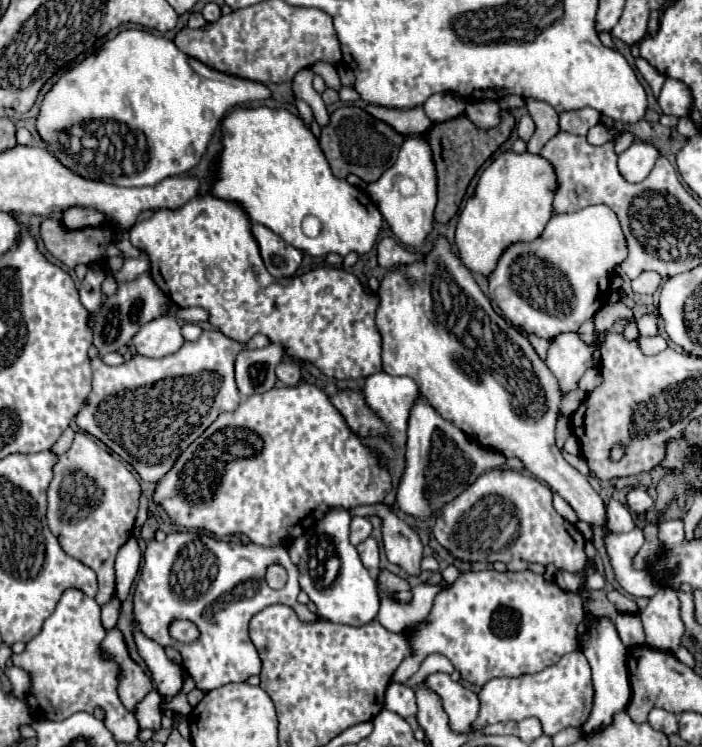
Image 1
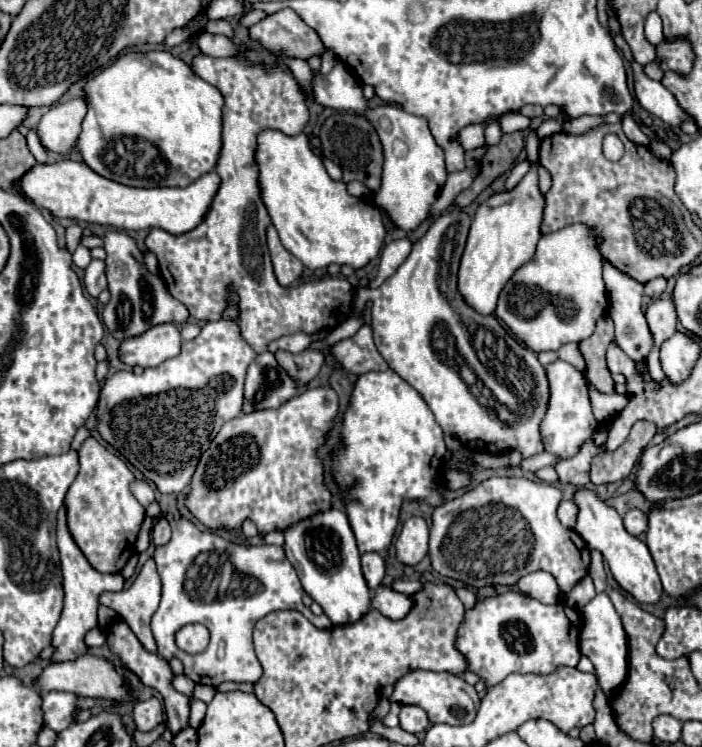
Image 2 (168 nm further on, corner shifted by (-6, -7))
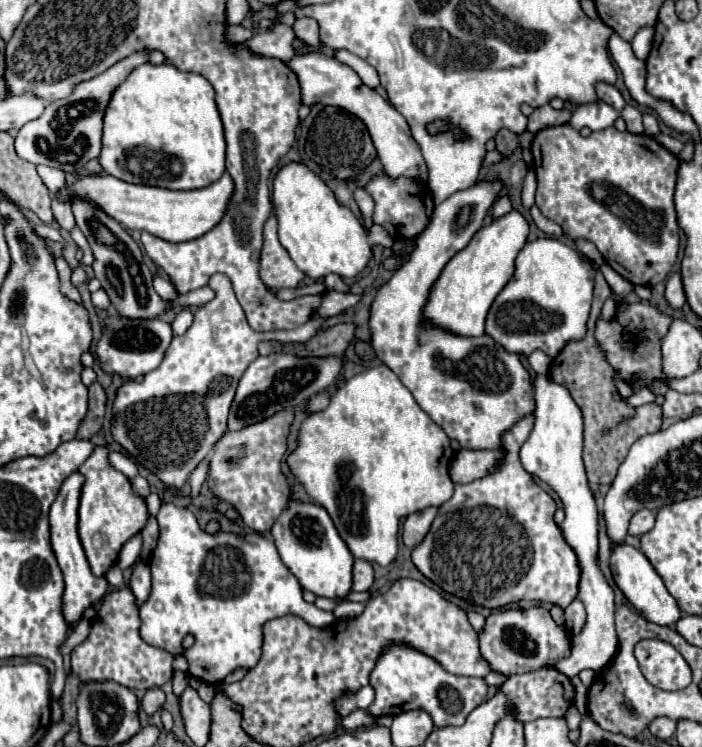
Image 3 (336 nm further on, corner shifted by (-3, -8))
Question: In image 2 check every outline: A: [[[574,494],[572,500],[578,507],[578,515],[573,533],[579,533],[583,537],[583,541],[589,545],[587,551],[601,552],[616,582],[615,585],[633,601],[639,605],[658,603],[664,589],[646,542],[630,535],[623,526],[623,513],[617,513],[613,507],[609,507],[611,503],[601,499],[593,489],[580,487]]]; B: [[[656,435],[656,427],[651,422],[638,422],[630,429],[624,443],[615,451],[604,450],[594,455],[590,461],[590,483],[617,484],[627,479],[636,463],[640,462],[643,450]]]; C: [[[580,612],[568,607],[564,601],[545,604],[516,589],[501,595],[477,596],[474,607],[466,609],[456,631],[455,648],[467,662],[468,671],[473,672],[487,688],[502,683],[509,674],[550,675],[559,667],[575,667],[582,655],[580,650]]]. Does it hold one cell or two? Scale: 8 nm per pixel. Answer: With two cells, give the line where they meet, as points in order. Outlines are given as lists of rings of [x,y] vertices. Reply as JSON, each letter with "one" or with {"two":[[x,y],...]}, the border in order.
{"A":"one","B":"one","C":"one"}

